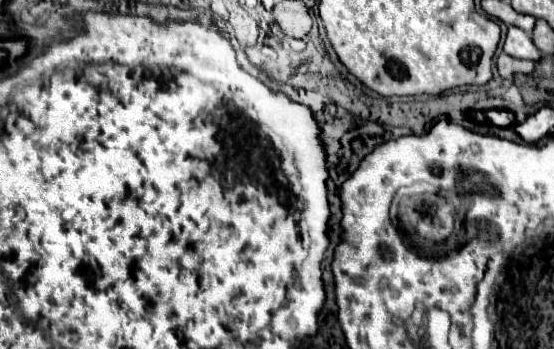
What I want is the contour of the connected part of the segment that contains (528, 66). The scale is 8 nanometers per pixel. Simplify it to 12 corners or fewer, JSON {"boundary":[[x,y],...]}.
{"boundary":[[501,53],[499,75],[511,79],[515,73],[533,73],[535,61],[511,59]]}

